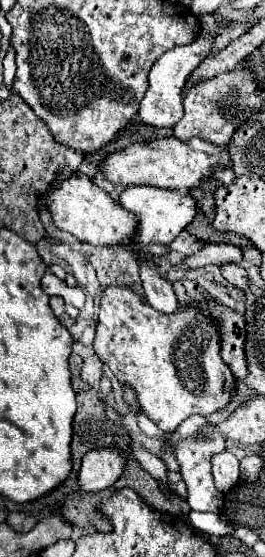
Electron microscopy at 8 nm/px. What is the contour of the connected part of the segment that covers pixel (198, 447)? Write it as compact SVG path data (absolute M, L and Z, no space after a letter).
M215 434L209 438L193 440L193 436L177 442L175 456L187 484L187 504L197 512L219 512L223 506L221 492L213 484L211 456L225 450L225 438Z

